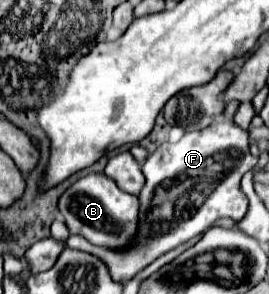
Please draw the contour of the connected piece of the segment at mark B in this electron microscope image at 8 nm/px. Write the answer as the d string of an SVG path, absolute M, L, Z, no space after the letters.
M89 173L81 177L59 199L59 211L65 217L65 225L73 235L81 235L93 245L103 245L111 249L127 245L131 233L135 233L137 209L137 197L121 191L111 177L105 177L105 173Z

